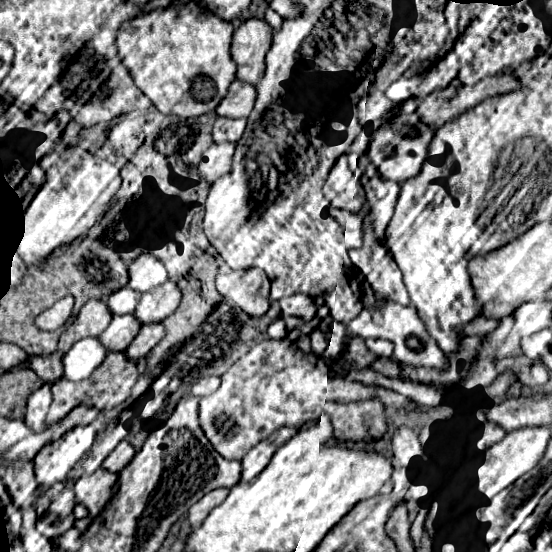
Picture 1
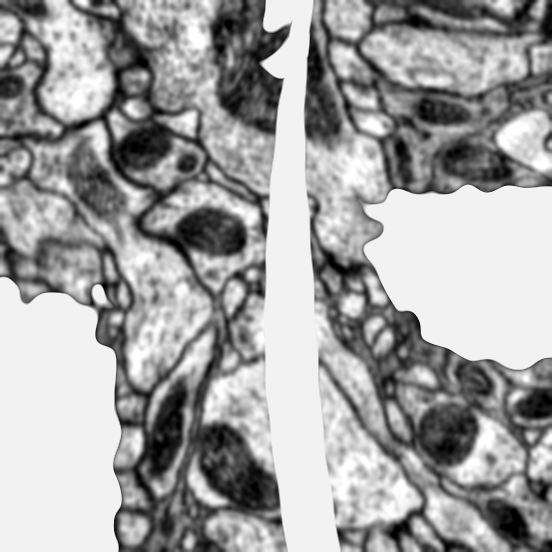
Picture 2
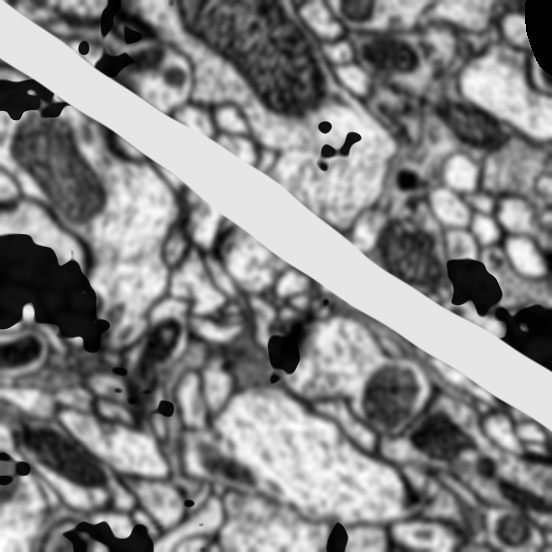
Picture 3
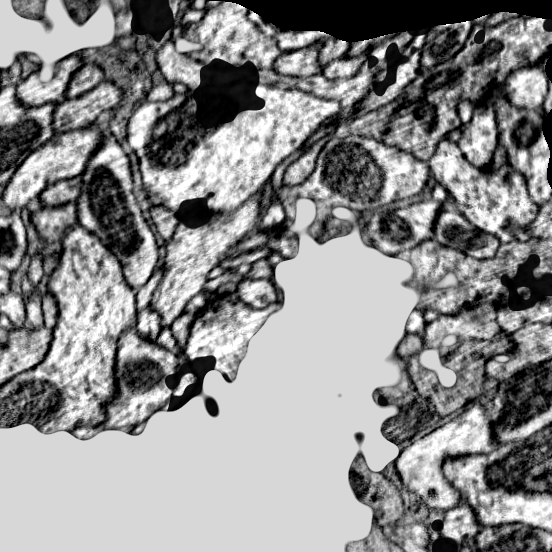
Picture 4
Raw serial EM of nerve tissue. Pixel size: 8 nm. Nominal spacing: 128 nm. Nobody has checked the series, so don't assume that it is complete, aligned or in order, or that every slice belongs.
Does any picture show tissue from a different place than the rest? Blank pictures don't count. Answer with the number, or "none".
none

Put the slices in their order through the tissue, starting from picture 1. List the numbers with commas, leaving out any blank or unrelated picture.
1, 3, 4, 2

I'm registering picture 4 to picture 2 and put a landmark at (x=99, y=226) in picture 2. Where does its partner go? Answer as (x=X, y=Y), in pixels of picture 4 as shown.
(x=19, y=380)

